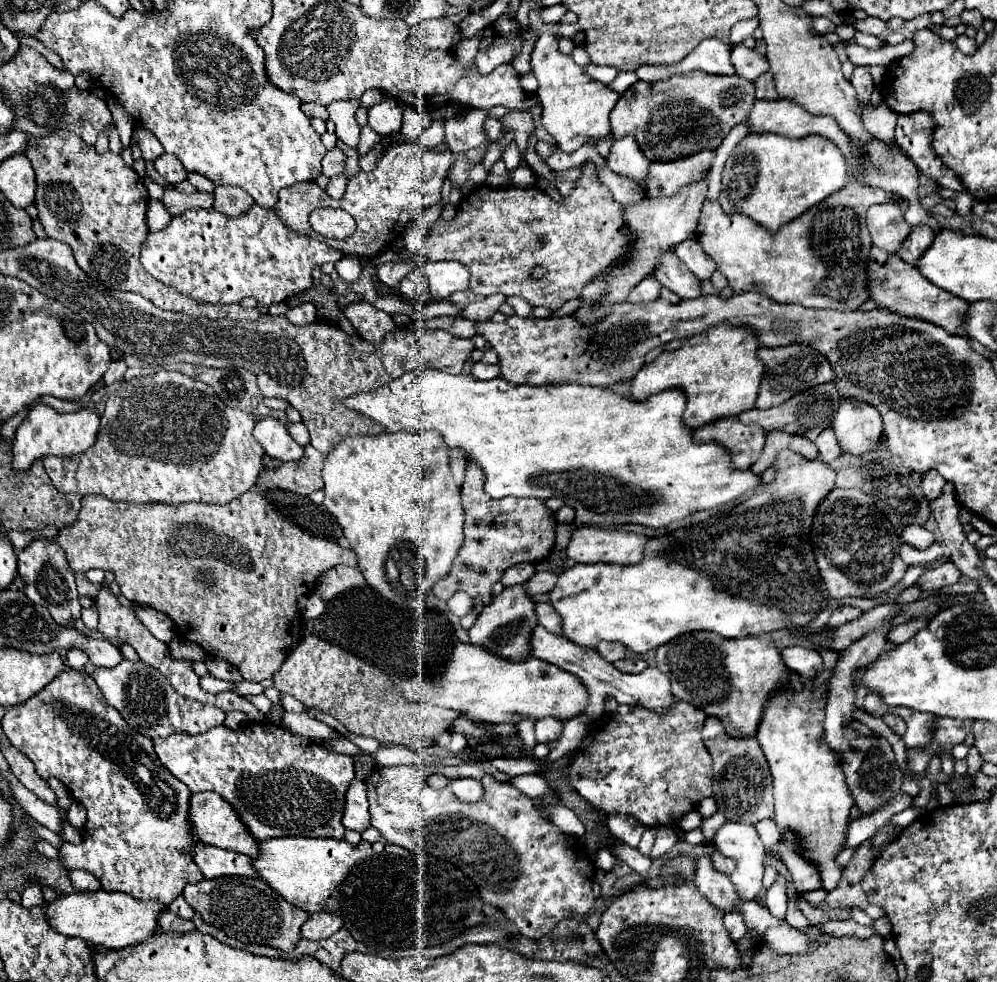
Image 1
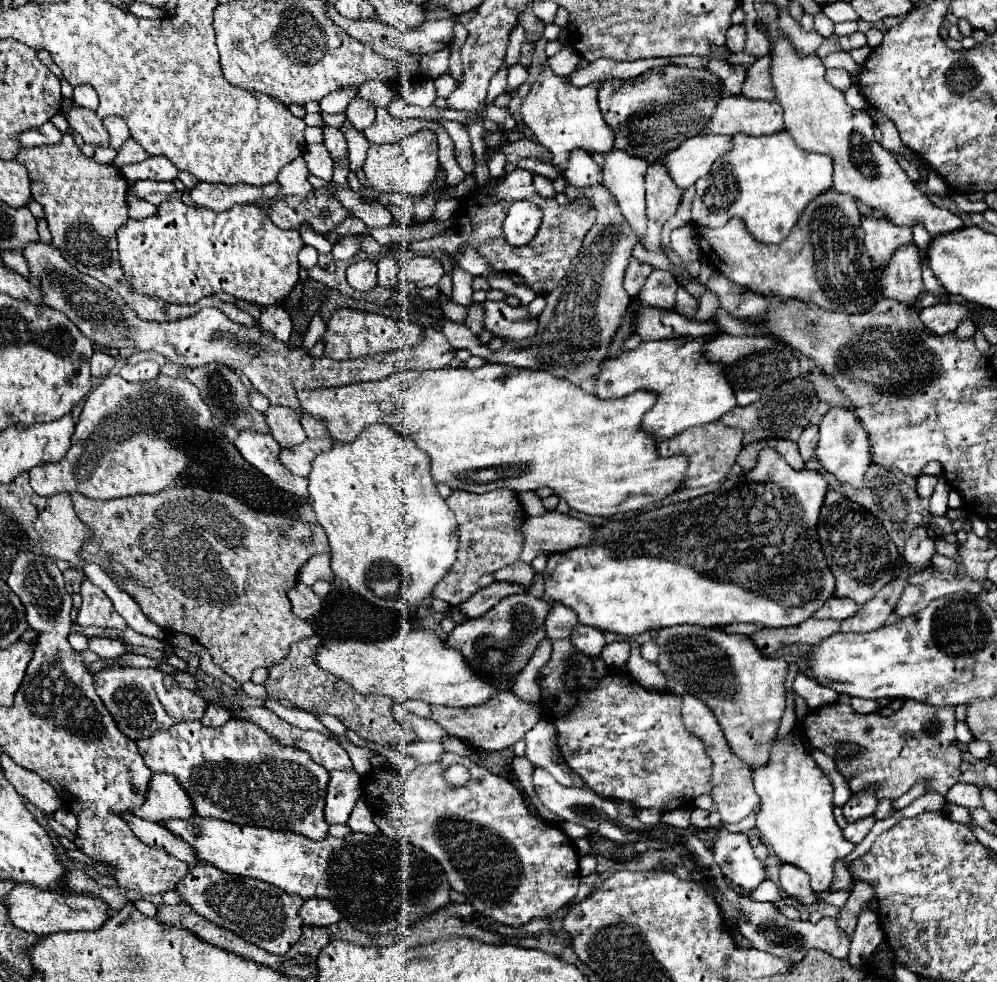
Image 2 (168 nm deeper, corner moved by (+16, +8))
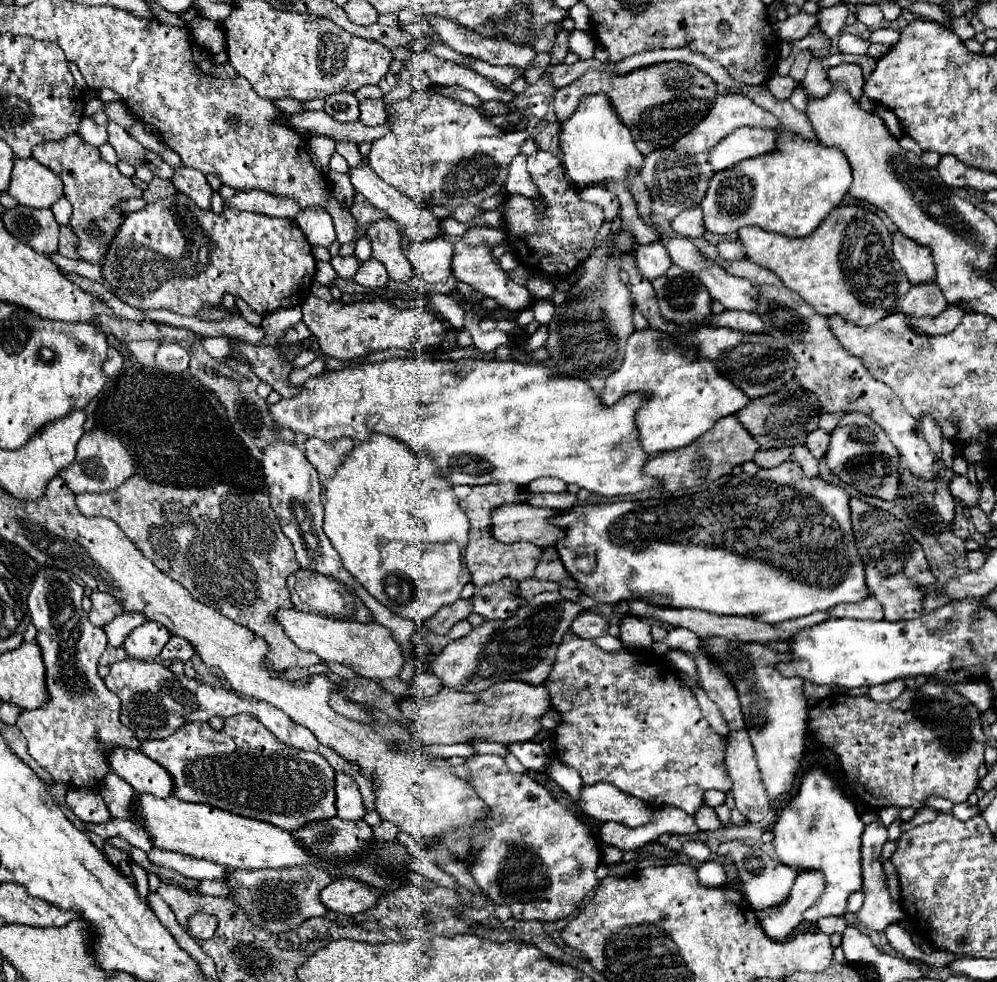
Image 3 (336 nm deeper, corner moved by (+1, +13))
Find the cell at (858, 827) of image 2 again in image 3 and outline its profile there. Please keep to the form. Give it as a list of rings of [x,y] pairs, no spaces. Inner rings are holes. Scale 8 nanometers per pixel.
[[[875,821],[875,823],[865,827],[865,831],[863,831],[863,849],[861,849],[861,853],[863,853],[863,893],[865,893],[865,903],[855,913],[855,917],[857,917],[857,923],[861,923],[863,927],[873,929],[873,931],[885,931],[889,925],[899,923],[905,917],[905,909],[901,907],[899,901],[895,901],[889,895],[889,889],[887,889],[887,877],[885,877],[883,863],[881,863],[881,849],[883,849],[885,841],[887,841],[887,827],[881,821]]]

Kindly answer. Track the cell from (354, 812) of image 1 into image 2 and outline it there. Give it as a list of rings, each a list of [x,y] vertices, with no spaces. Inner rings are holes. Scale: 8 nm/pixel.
[[[354,770],[330,772],[326,808],[324,808],[326,822],[346,824],[360,794],[362,794],[362,784],[360,784],[360,776]]]

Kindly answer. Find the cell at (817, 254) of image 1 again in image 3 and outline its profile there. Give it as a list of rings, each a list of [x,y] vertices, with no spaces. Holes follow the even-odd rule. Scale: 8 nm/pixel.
[[[841,205],[835,207],[829,217],[807,237],[791,239],[779,233],[767,233],[759,227],[743,227],[739,229],[739,239],[743,241],[747,255],[757,265],[763,265],[779,275],[787,289],[801,295],[817,313],[841,315],[845,321],[861,327],[869,327],[883,317],[899,311],[899,301],[905,297],[911,283],[903,273],[899,261],[895,261],[891,253],[891,231],[885,227],[879,215],[859,205]]]

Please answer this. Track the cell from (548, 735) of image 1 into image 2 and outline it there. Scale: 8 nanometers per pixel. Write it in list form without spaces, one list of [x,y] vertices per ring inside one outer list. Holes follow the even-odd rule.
[[[502,690],[490,702],[486,702],[482,706],[472,706],[472,708],[432,706],[432,720],[438,726],[442,726],[450,736],[468,740],[470,744],[474,744],[482,750],[504,750],[508,746],[514,746],[518,740],[524,738],[524,734],[528,730],[534,728],[534,724],[540,720],[540,706],[526,704],[526,702],[518,700],[512,692]]]

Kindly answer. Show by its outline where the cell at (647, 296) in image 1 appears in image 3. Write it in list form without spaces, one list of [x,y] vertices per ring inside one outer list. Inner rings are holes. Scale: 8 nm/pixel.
[[[653,241],[653,243],[647,243],[647,245],[637,245],[635,257],[637,257],[637,267],[641,269],[641,273],[647,279],[661,277],[673,263],[661,241]]]

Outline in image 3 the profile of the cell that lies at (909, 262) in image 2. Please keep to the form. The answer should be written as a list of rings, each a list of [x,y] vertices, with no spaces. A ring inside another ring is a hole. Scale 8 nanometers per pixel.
[[[935,283],[913,285],[901,305],[901,313],[907,317],[935,317],[943,309],[947,309],[947,301]]]

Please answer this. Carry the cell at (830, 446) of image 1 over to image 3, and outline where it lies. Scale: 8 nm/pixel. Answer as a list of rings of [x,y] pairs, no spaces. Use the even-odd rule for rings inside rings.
[[[815,429],[807,435],[807,441],[805,441],[805,447],[817,457],[821,459],[825,453],[827,453],[827,445],[829,445],[829,433],[825,433],[823,429]]]

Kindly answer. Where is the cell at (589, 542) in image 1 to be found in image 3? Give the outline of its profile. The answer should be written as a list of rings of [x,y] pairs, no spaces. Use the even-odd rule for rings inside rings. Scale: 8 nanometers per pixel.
[[[529,503],[499,505],[491,511],[491,535],[501,543],[527,541],[537,547],[555,545],[563,537],[563,529],[549,523],[553,515],[553,509],[531,507]]]

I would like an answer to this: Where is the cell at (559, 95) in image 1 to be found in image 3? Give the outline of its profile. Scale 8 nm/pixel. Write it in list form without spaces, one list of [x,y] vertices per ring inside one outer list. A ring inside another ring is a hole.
[[[605,95],[585,97],[575,115],[561,123],[559,141],[567,175],[579,189],[605,183],[609,179],[621,181],[625,183],[625,189],[631,189],[629,171],[639,171],[643,167],[643,155],[635,147],[631,131],[623,127]]]

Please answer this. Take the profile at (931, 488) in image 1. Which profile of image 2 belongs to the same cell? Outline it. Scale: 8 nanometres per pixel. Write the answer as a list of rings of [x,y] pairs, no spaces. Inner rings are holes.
[[[920,474],[920,476],[916,478],[916,492],[918,492],[920,498],[930,498],[934,486],[936,486],[936,478],[934,478],[934,476]]]

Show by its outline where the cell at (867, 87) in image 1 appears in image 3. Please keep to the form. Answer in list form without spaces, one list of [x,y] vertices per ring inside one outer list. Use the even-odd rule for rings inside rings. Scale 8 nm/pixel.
[[[841,63],[833,69],[827,71],[829,81],[833,83],[845,83],[847,91],[851,93],[851,97],[861,99],[863,95],[863,75],[861,75],[861,67],[859,65],[851,65],[851,63]]]

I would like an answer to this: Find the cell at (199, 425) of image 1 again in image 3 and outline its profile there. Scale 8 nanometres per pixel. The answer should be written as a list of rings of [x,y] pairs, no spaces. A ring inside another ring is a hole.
[[[93,429],[91,433],[85,433],[81,437],[73,465],[63,469],[59,475],[67,481],[69,489],[75,495],[79,495],[79,493],[103,493],[103,491],[115,489],[125,479],[129,479],[133,473],[135,473],[135,461],[123,449],[121,441],[117,437],[113,437],[111,433],[105,433],[101,429]]]

